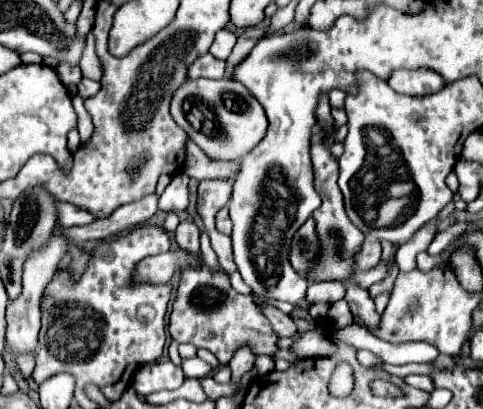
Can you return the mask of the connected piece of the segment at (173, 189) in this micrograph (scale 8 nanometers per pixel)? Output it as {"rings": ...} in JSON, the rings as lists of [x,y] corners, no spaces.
{"rings":[[[179,174],[179,178],[175,176],[171,180],[171,184],[165,188],[165,192],[159,198],[159,208],[169,212],[169,210],[185,210],[189,204],[189,190],[187,190],[187,182],[189,178],[185,174]]]}

